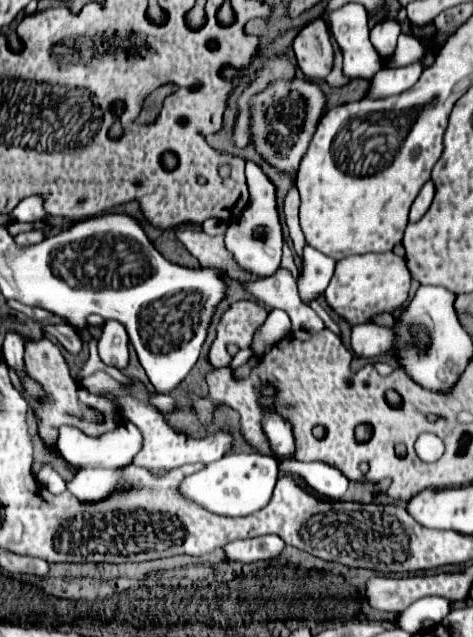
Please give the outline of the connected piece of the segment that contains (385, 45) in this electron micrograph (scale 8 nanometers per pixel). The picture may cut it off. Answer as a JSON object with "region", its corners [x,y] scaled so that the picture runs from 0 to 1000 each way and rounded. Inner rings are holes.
{"region":[[[808,31],[782,47],[782,66],[808,88],[833,82],[841,57],[846,57],[846,38],[837,31]]]}

